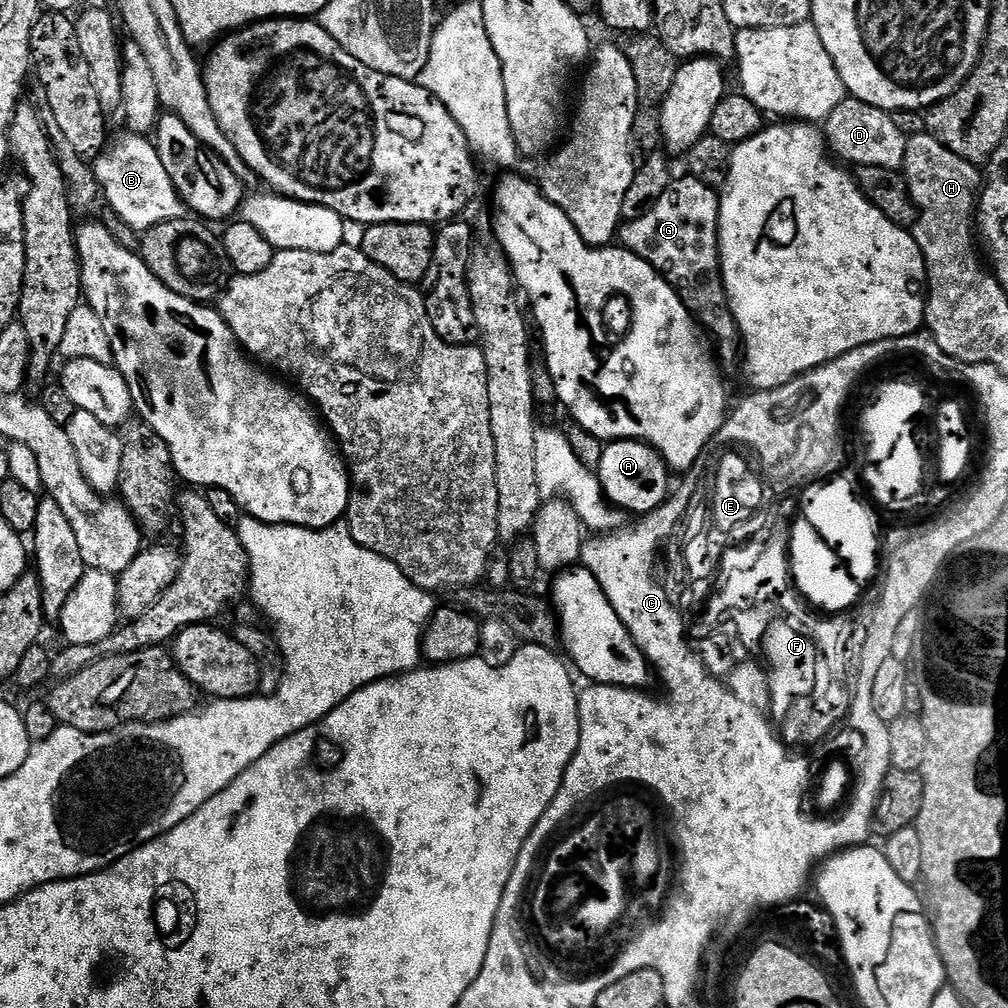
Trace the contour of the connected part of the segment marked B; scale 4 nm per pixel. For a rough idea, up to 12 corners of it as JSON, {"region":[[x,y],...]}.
{"region":[[122,132],[92,162],[137,232],[188,211],[156,145]]}

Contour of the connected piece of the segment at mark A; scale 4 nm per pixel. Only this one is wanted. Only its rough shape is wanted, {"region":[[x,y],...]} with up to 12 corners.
{"region":[[640,440],[603,445],[604,499],[653,512],[670,495],[670,469]]}

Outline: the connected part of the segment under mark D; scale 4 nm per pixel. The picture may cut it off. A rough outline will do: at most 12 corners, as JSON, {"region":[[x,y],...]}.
{"region":[[846,98],[823,121],[852,166],[903,169],[892,113]]}

